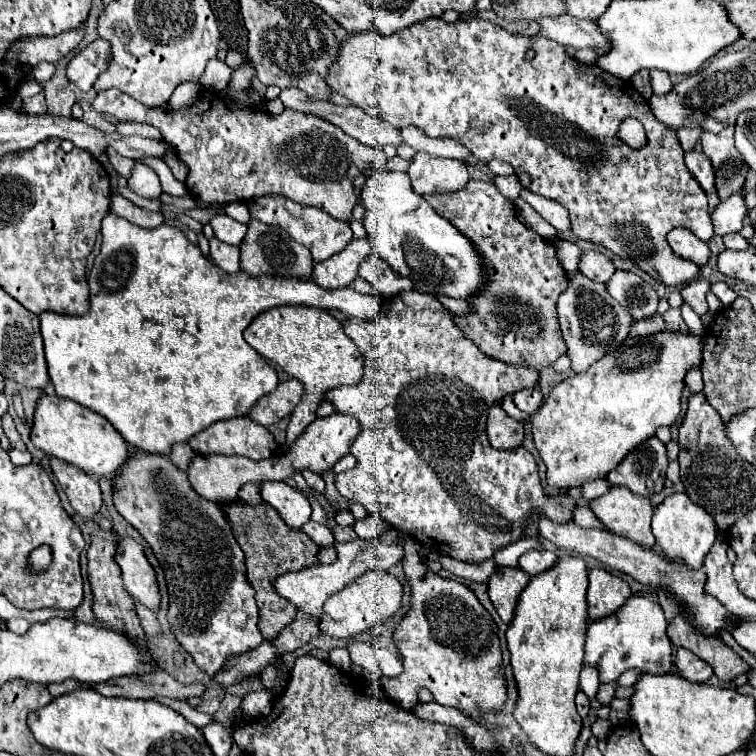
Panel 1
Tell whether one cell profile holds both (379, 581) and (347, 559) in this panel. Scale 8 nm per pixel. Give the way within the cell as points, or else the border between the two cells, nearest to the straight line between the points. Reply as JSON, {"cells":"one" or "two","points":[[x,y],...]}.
{"cells":"two","points":[[322,608],[324,602],[334,592],[339,592],[342,588],[349,586],[350,582],[354,582],[362,574],[374,571],[375,569],[388,571]]}

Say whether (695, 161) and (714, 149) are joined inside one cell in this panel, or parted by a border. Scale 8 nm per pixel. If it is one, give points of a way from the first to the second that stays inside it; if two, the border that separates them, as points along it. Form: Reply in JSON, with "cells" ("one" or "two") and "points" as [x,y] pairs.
{"cells":"two","points":[[702,151],[712,161],[715,170],[715,183],[717,193]]}

